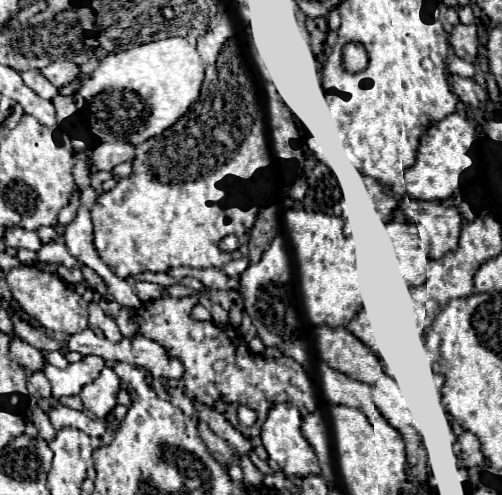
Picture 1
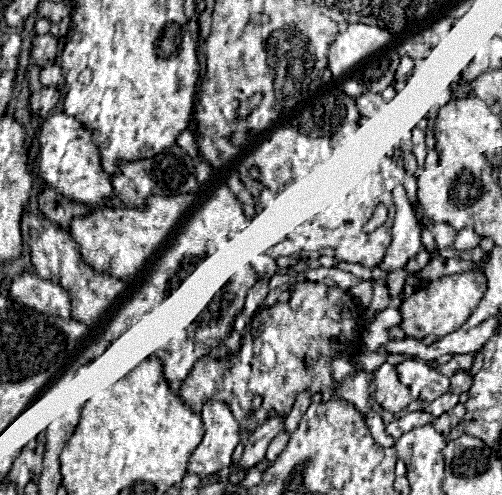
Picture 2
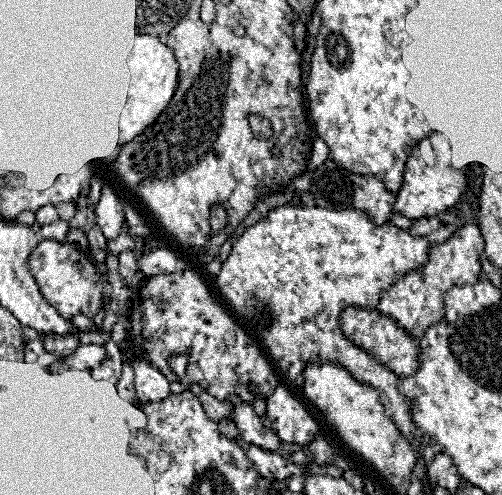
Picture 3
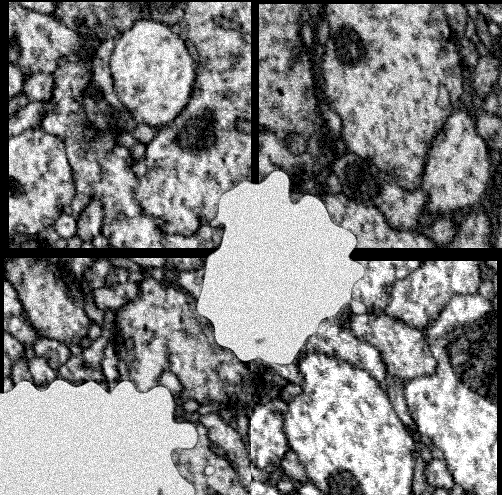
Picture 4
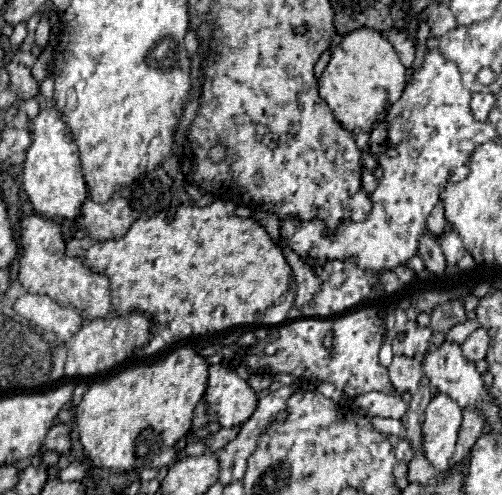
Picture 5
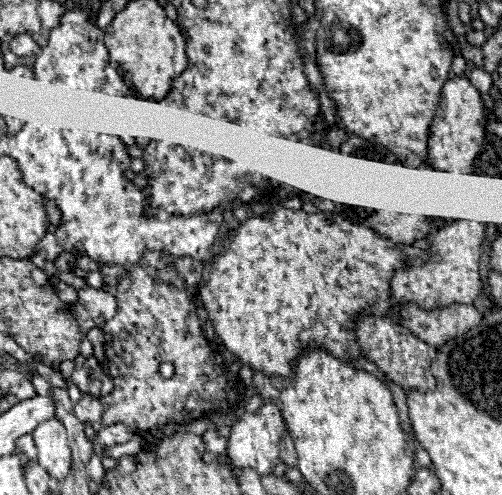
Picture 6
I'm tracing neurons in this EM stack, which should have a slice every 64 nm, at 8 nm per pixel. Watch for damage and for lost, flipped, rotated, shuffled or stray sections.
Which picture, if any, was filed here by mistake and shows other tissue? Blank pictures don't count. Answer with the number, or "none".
none

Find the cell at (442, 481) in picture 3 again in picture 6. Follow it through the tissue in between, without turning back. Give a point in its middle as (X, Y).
(426, 485)

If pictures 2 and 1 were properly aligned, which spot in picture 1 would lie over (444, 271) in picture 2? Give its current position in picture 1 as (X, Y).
(48, 270)

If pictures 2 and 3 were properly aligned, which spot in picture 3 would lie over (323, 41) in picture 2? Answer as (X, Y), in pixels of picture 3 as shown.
(182, 55)

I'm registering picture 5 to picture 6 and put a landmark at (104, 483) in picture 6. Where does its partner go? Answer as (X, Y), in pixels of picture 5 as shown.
(391, 459)

